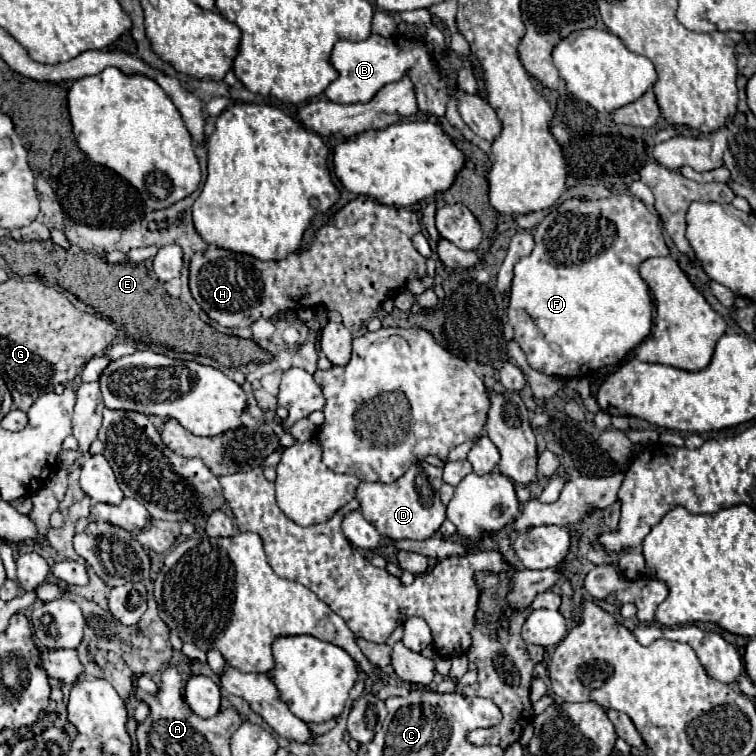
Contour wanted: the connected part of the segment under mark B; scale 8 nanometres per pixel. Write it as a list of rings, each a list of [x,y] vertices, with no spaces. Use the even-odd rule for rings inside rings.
[[[371,34],[363,42],[339,40],[333,48],[331,64],[339,70],[339,78],[327,86],[325,94],[335,104],[365,104],[375,96],[375,92],[379,92],[379,88],[383,88],[383,84],[397,82],[403,76],[411,76],[411,82],[415,84],[415,98],[417,98],[419,112],[443,116],[447,102],[455,92],[435,72],[427,46],[419,40],[409,40],[403,36],[383,38],[379,34]]]

